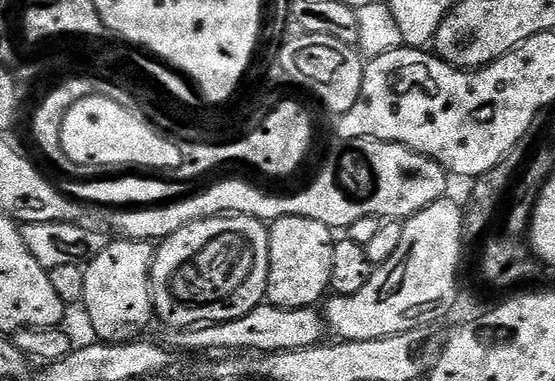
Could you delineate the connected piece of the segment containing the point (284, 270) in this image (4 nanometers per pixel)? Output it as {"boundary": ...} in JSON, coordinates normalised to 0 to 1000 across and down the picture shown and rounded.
{"boundary":[[[512,567],[506,577],[488,580],[483,598],[481,795],[503,808],[559,808],[575,801],[586,785],[584,766],[593,764],[600,638],[600,601],[571,577]]]}

